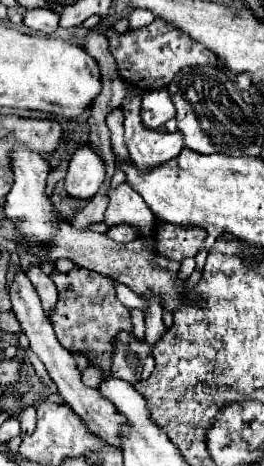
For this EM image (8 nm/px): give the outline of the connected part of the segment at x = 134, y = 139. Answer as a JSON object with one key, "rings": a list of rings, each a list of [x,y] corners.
{"rings":[[[140,97],[126,99],[122,103],[124,113],[124,139],[130,151],[130,161],[140,173],[150,173],[162,161],[178,157],[182,151],[182,133],[158,133],[148,131],[140,119]]]}

